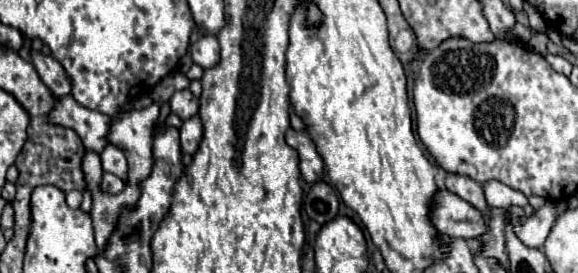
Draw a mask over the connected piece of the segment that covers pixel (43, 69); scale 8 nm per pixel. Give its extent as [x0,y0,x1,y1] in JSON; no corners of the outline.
[31,51,71,97]

